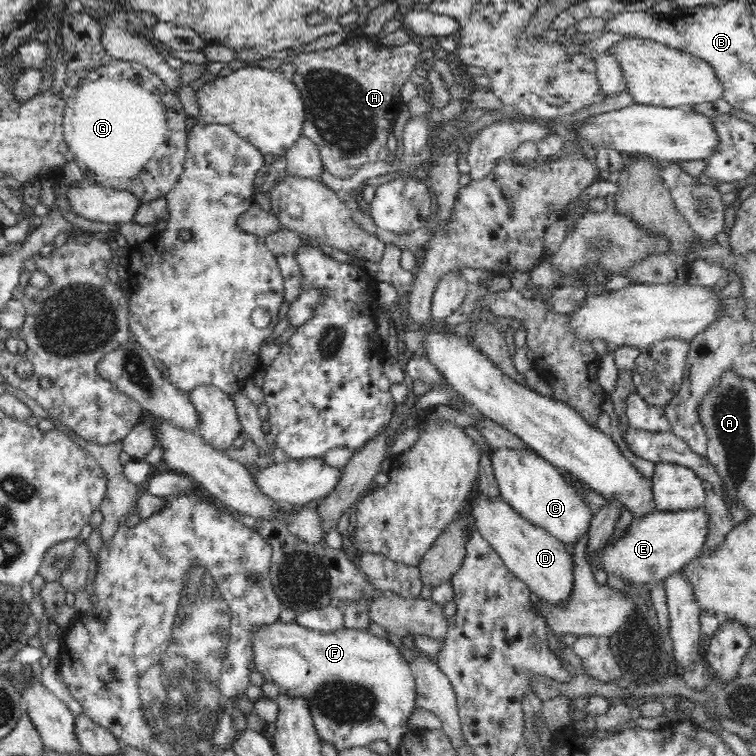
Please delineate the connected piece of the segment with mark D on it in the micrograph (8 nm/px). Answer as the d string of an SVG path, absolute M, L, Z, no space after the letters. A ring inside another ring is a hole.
M480 495L471 499L467 508L481 536L494 547L506 568L529 586L534 597L551 606L560 606L570 598L574 588L575 565L566 551L567 545L519 516L501 496L490 499Z

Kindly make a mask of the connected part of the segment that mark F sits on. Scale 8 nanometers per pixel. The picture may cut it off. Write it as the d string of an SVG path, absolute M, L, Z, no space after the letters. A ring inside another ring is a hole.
M295 621L276 622L255 630L253 648L256 670L278 685L280 695L306 697L320 740L333 743L336 750L383 740L396 752L407 737L410 716L418 710L415 675L386 637L345 627L321 633Z

